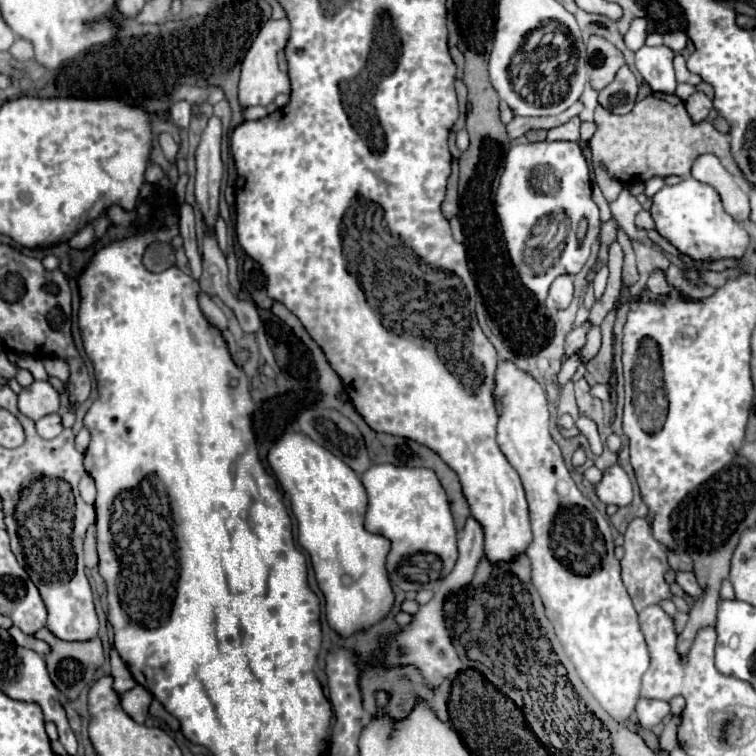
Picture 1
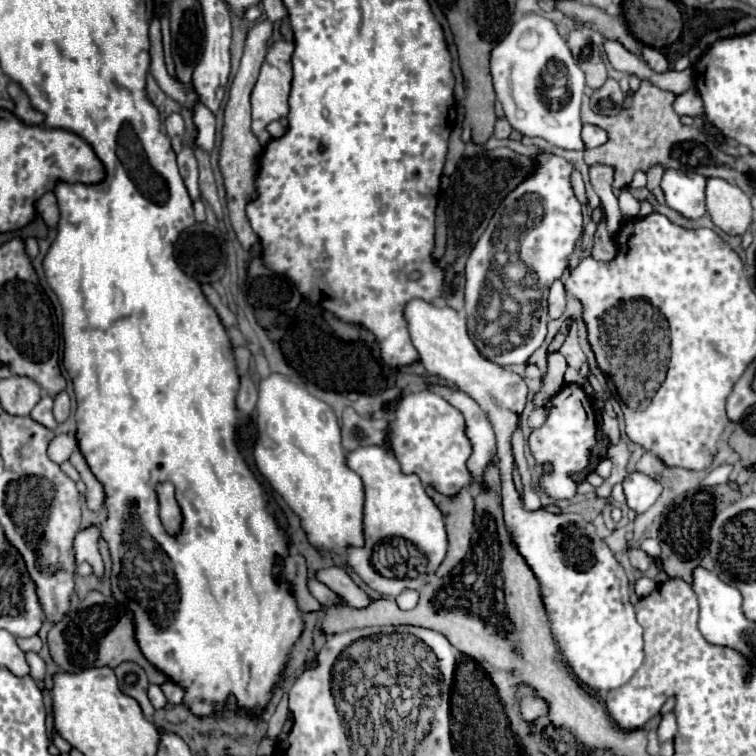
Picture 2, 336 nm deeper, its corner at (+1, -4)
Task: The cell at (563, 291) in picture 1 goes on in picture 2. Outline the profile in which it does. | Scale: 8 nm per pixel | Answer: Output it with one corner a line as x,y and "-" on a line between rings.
556,280
550,286
550,294
548,294
548,306
550,306
550,318
560,318
566,306
566,292
564,292
564,284
562,280

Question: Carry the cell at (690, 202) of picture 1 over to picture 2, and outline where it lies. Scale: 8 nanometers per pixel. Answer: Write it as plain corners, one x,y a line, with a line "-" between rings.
664,170
662,190
666,196
666,206
678,210
686,220
698,220
706,216
704,188
706,178
700,174

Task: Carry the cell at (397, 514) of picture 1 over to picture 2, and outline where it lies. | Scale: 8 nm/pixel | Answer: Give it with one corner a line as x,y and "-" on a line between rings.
366,446
358,448
348,454
346,464
354,470
364,484
366,502
364,502
364,548
348,548
346,560
356,570
356,574
378,594
382,596
400,596
404,590
420,590
428,578
438,570
442,564
446,550
448,550
448,534
444,524
444,514
434,504
434,500
426,494
424,484
416,474
404,474
396,456
380,446

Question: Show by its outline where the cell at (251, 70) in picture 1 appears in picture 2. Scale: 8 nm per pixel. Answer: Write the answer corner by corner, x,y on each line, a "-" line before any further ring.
286,40
272,42
266,54
266,60
260,68
260,76
254,84
252,90
252,132
262,140
262,146
270,140
270,134
266,132
266,124
272,120
280,120
288,114
288,92
290,92
290,82
292,82
292,66
290,66
290,56
294,52
294,44

